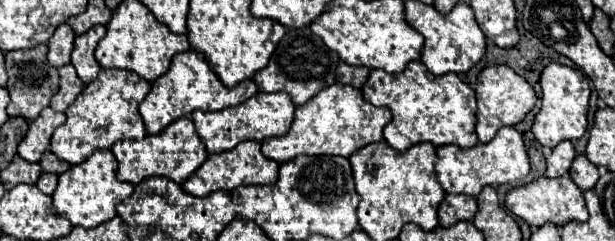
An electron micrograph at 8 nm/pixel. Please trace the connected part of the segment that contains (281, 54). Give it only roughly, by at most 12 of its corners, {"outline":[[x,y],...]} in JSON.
{"outline":[[310,28],[288,30],[260,92],[288,92],[296,106],[336,82],[340,56]]}

